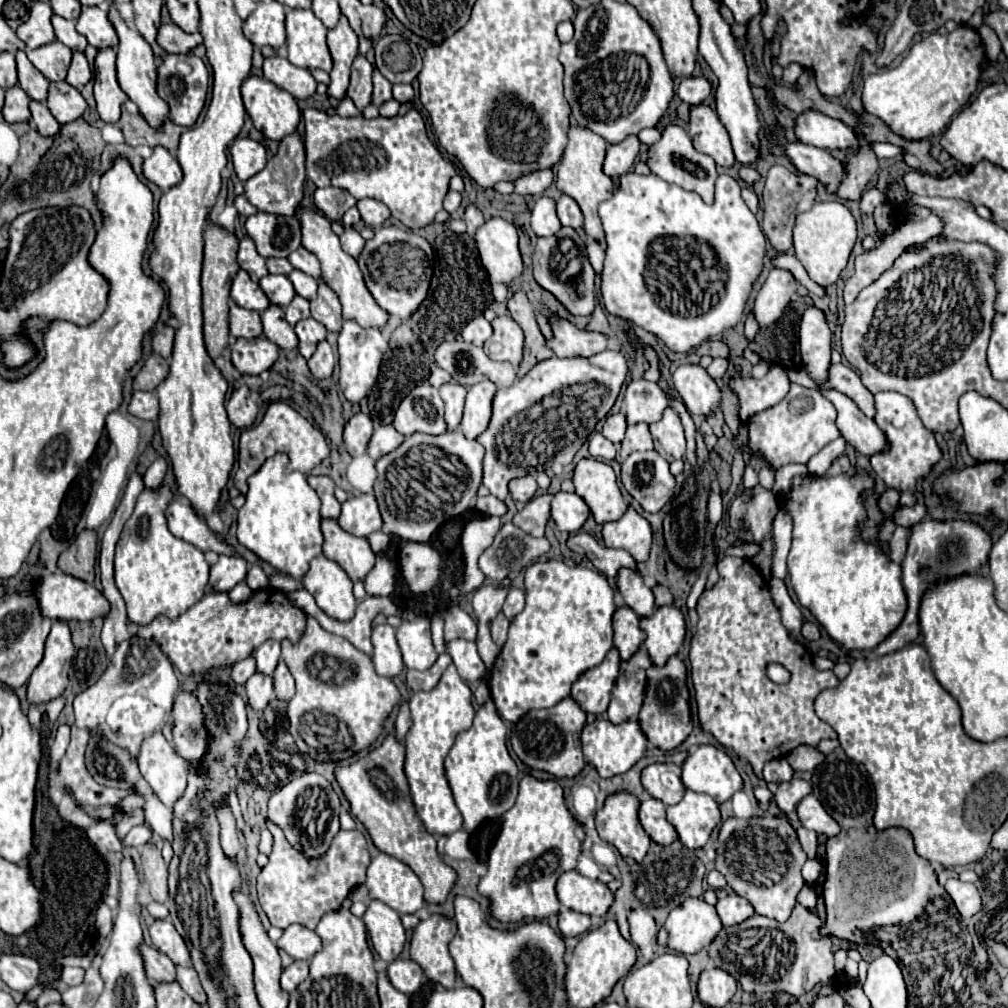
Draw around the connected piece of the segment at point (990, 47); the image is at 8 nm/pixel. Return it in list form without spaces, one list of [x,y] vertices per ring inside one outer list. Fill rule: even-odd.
[[[982,25],[982,27],[978,29],[978,33],[982,35],[984,49],[986,49],[986,57],[988,57],[990,61],[996,61],[998,55],[1000,55],[1000,51],[1002,51],[1002,47],[1000,47],[1000,39],[996,37],[994,29],[988,27],[988,25]]]

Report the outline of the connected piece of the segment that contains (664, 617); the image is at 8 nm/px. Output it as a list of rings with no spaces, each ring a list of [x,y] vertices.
[[[660,607],[652,613],[652,617],[646,617],[640,621],[640,629],[646,633],[644,647],[648,649],[648,655],[656,667],[666,665],[666,661],[676,655],[684,643],[686,635],[686,625],[684,625],[684,615],[676,607]]]

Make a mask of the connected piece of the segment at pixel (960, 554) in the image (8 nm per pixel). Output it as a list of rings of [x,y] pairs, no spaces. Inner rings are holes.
[[[924,521],[916,523],[912,527],[912,537],[910,537],[910,551],[906,553],[906,559],[902,561],[902,583],[904,591],[908,597],[908,609],[902,619],[902,623],[874,649],[874,655],[886,655],[902,649],[904,645],[916,641],[920,635],[920,625],[918,625],[918,607],[924,591],[932,581],[938,581],[942,577],[950,575],[960,575],[966,571],[980,571],[980,567],[988,561],[988,553],[992,549],[990,535],[980,527],[970,521]]]

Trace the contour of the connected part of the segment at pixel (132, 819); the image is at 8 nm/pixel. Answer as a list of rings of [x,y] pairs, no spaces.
[[[132,809],[128,813],[124,813],[122,820],[118,824],[115,824],[117,837],[123,839],[134,825],[140,825],[144,821],[143,812],[139,809]]]

